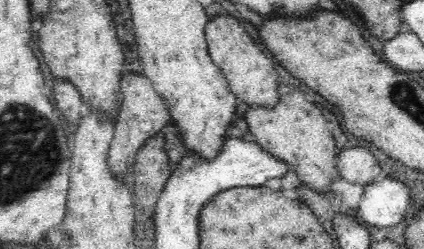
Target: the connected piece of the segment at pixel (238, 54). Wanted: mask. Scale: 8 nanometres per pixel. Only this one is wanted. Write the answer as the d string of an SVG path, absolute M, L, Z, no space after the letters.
M215 16L206 29L211 59L222 76L228 80L231 93L251 106L274 109L280 101L280 75L274 69L274 61L264 55L264 51L254 43L254 39L250 39L250 35L238 25L235 17Z

